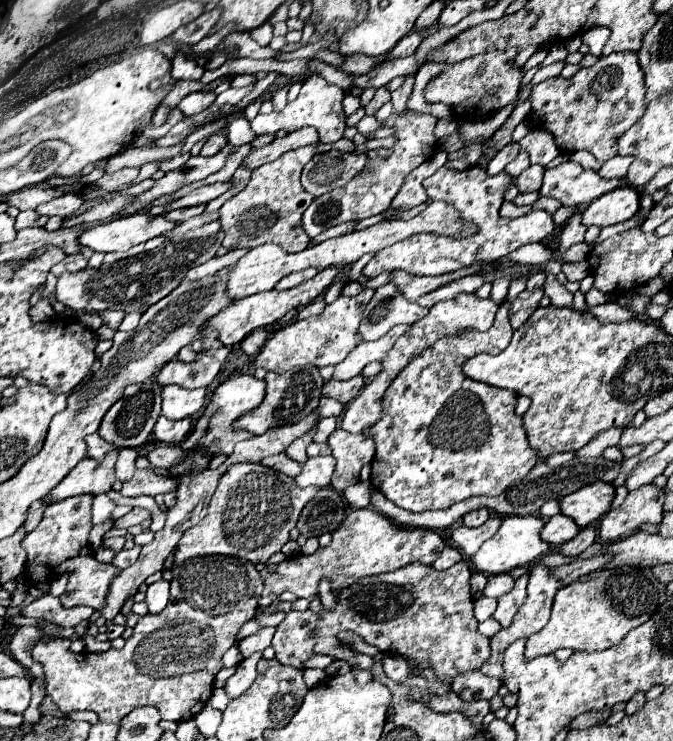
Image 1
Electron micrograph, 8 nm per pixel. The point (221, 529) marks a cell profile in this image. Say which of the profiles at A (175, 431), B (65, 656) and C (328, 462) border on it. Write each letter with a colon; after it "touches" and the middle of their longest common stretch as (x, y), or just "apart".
A: apart
B: touches (217, 555)
C: touches (304, 487)

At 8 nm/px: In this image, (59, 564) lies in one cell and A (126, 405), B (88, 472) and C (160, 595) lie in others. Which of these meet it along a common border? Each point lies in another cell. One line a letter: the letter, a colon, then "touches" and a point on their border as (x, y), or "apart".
A: apart
B: touches (71, 497)
C: apart

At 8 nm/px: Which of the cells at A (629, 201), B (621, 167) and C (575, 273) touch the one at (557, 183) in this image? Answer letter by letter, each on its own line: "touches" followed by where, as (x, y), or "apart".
A: touches (600, 196)
B: touches (608, 178)
C: apart

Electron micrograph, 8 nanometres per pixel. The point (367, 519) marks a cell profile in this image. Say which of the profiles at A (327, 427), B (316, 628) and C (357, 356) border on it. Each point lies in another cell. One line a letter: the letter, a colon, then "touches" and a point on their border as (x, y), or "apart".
A: apart
B: touches (384, 572)
C: apart

